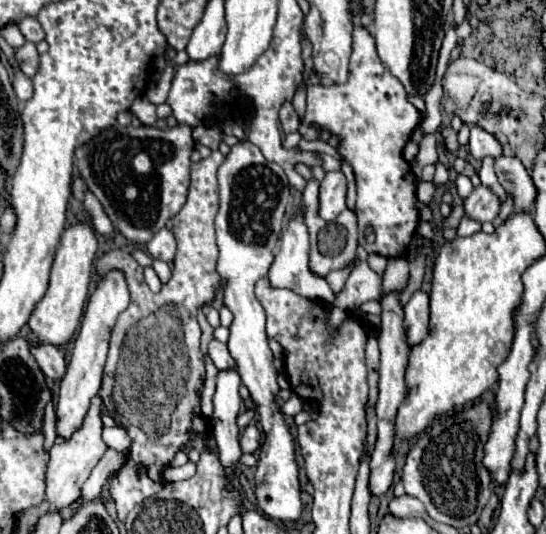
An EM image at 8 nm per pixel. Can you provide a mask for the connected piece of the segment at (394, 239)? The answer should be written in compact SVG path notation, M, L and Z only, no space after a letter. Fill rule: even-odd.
M355 22L355 28L353 28L353 54L351 54L351 64L349 64L349 82L347 82L347 84L333 84L333 86L309 86L309 88L307 88L307 112L305 112L305 120L303 120L301 128L299 128L299 132L301 132L301 136L307 138L307 140L317 140L319 134L317 134L315 128L311 128L313 124L317 124L319 128L329 130L329 132L333 132L335 136L341 138L339 152L345 156L345 160L351 164L351 168L353 168L353 172L355 172L355 184L357 184L357 206L355 206L355 216L357 216L357 220L359 220L359 242L361 242L361 246L363 246L367 252L375 252L375 254L385 256L385 258L401 258L401 256L405 256L405 254L407 254L407 246L411 244L411 238L413 238L415 232L417 232L417 224L419 224L419 210L415 208L415 204L417 204L415 184L417 184L417 182L415 182L415 174L413 174L413 170L411 170L411 164L403 158L403 148L405 148L405 144L409 142L409 138L411 138L411 134L413 134L413 130L415 130L415 126L417 126L419 122L421 122L421 114L419 114L419 110L407 100L403 84L401 84L395 76L391 76L391 72L387 70L387 66L379 60L377 50L375 50L375 40L373 40L373 36L371 36L369 32L365 32L365 28L357 28L357 22ZM367 228L371 228L373 234L375 234L375 242L373 242L373 244L369 244L369 242L365 240L365 230L367 230Z

